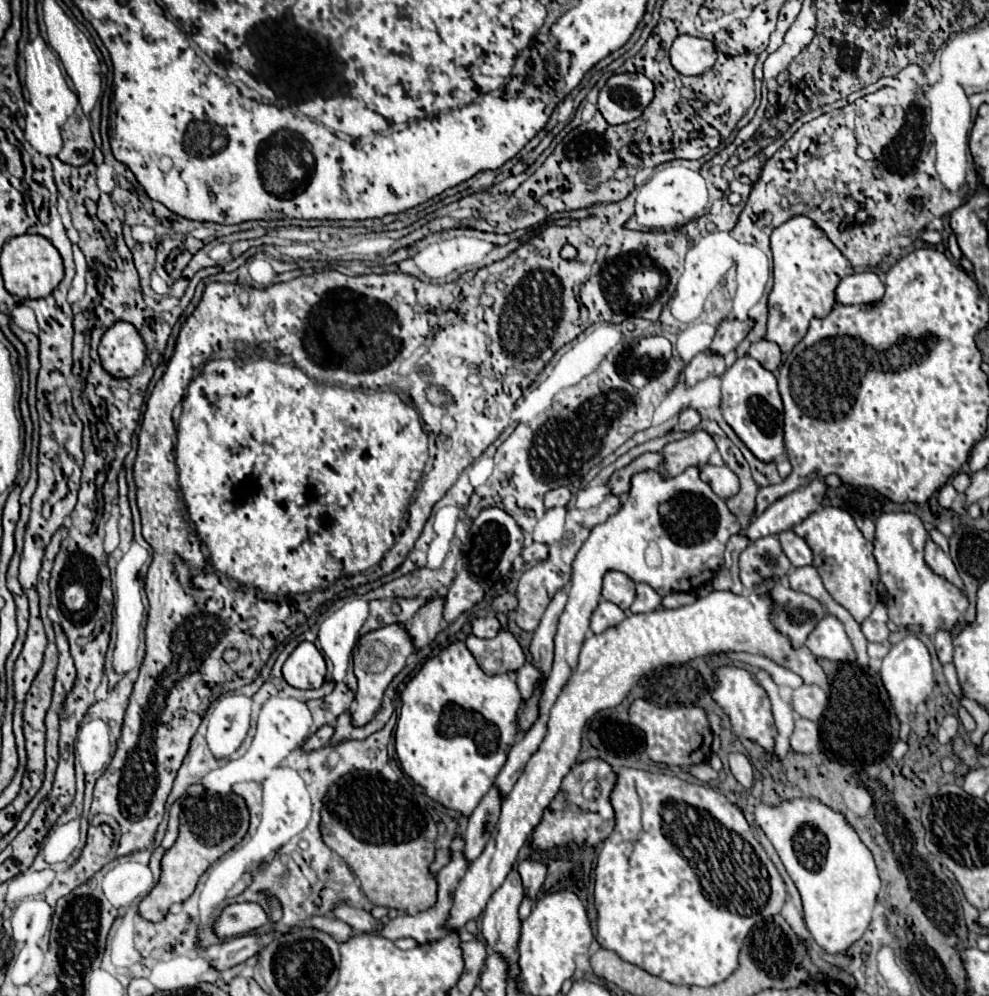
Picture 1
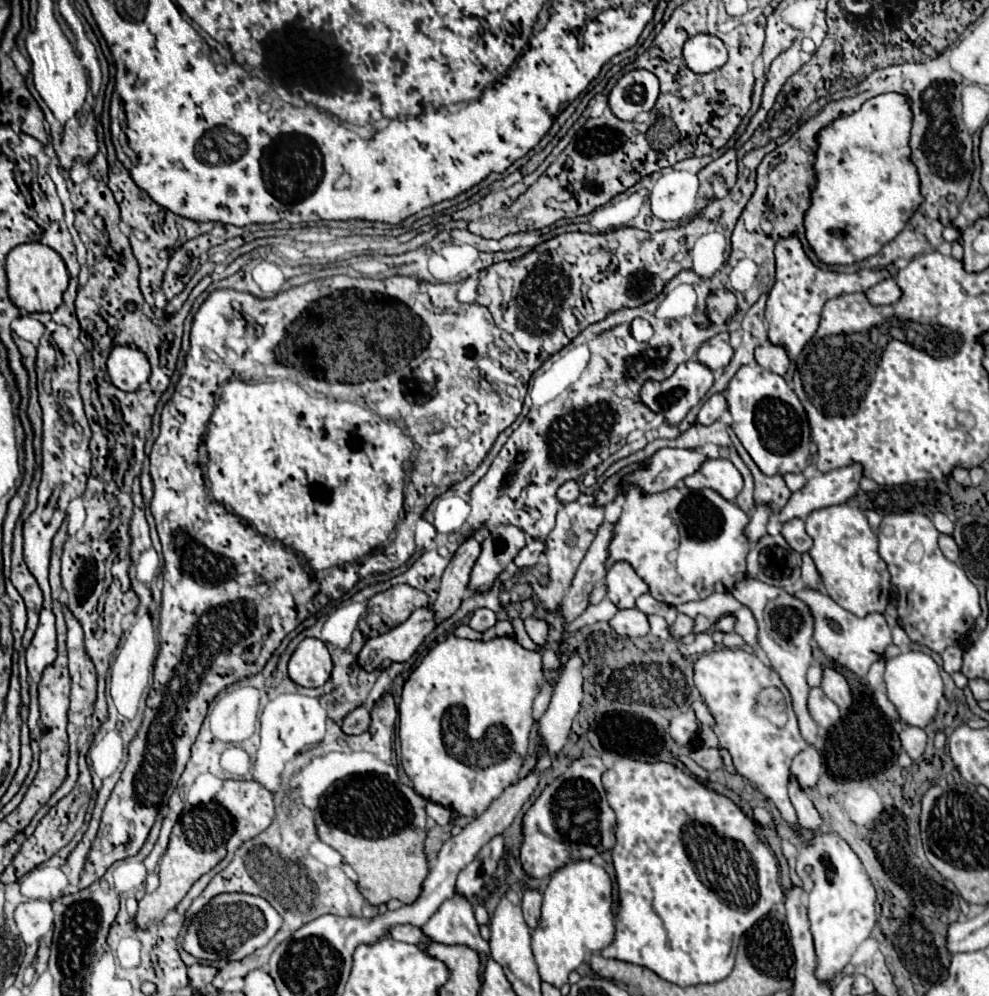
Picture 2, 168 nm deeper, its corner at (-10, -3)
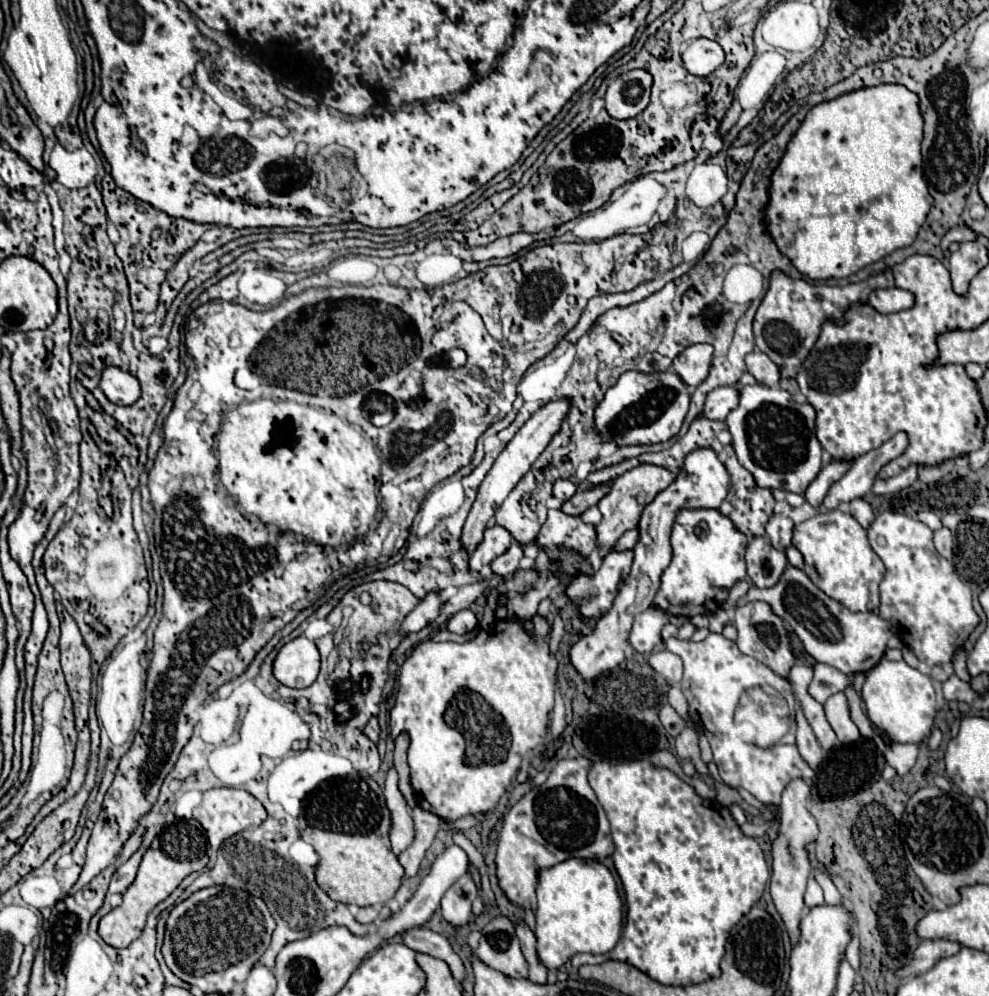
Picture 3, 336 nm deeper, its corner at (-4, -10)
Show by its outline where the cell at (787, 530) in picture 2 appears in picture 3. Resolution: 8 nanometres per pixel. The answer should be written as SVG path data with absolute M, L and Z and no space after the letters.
M774 513L772 519L768 519L768 523L766 523L766 535L770 537L772 545L778 551L784 551L786 547L792 545L792 527L794 527L794 523L788 517L784 517L784 515Z

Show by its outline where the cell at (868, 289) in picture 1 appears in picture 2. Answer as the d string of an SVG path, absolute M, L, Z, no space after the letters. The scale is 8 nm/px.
M886 278L886 280L882 280L876 286L872 286L872 288L866 290L866 298L874 306L894 304L900 296L902 296L902 292L900 292L900 288L898 288L898 284L896 284L894 278Z

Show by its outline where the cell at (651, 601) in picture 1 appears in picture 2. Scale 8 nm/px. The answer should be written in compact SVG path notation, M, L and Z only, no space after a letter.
M712 594L702 602L686 602L682 606L678 606L678 612L684 612L686 616L696 618L698 614L714 620L716 616L724 614L724 612L736 612L742 604L738 600L734 600L732 594Z

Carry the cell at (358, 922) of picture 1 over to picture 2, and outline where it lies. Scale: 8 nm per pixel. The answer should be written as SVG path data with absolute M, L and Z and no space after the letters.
M394 926L390 928L390 936L394 940L400 942L408 942L408 944L418 944L418 942L428 942L428 938L420 932L420 928L416 926Z

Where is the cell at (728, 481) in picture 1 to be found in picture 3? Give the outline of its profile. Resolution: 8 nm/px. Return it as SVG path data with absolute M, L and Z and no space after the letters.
M698 447L696 451L686 455L684 465L678 471L676 479L664 491L660 491L652 503L644 507L638 523L640 539L634 547L634 563L628 579L622 583L610 611L596 621L594 633L580 637L570 647L570 663L584 681L596 679L600 673L610 671L612 667L620 665L626 659L626 647L630 645L628 635L632 629L634 615L652 607L656 591L660 589L660 575L664 573L664 569L672 559L670 531L676 513L680 509L718 509L728 495L728 487L730 487L730 475L724 463L710 447Z

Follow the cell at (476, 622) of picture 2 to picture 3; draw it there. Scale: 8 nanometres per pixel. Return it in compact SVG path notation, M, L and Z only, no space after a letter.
M464 609L464 611L458 611L456 615L450 617L450 621L446 623L446 629L452 633L458 633L458 635L464 635L464 633L474 631L476 625L478 625L476 615L470 609Z

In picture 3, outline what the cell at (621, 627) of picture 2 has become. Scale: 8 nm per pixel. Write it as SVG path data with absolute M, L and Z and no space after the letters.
M650 607L634 619L630 631L630 645L638 653L650 653L660 643L660 631L668 623L668 613L660 607Z

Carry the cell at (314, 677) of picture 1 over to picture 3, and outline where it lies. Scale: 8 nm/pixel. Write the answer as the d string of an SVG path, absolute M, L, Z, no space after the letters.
M304 635L282 645L274 659L274 677L286 687L308 687L316 681L318 671L320 653L316 645L308 641Z

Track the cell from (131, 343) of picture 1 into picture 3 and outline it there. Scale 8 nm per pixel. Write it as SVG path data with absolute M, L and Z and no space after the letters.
M120 367L104 369L100 387L104 395L116 405L132 405L140 397L138 379Z

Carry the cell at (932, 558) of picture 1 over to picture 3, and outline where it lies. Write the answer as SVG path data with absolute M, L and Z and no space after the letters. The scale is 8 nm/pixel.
M940 527L938 531L934 531L934 545L936 545L936 551L946 557L946 559L952 559L952 547L954 547L954 541L952 541L952 531L948 527Z

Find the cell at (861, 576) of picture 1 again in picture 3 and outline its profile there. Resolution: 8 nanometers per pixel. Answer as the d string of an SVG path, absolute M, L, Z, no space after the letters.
M820 511L794 527L792 545L804 555L806 575L832 599L850 611L872 611L880 605L878 585L884 579L884 563L872 551L866 529L842 511Z

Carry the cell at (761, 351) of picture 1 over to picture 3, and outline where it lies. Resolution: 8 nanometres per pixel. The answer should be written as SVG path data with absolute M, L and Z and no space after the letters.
M758 349L752 351L752 353L746 357L746 369L748 369L748 373L752 373L760 383L764 383L764 385L768 385L768 387L778 385L778 381L780 381L780 371L778 371L778 367L770 361L768 355L760 353Z

